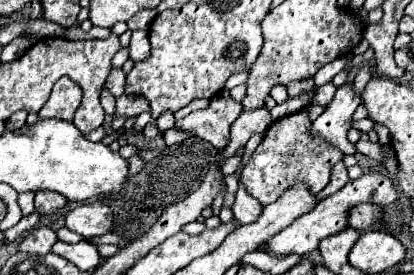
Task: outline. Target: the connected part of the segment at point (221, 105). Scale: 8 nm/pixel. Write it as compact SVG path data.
M219 92L209 100L209 106L203 110L195 110L189 116L175 122L177 130L191 132L207 142L211 142L217 150L227 146L229 128L241 114L241 104L235 102L229 92Z

